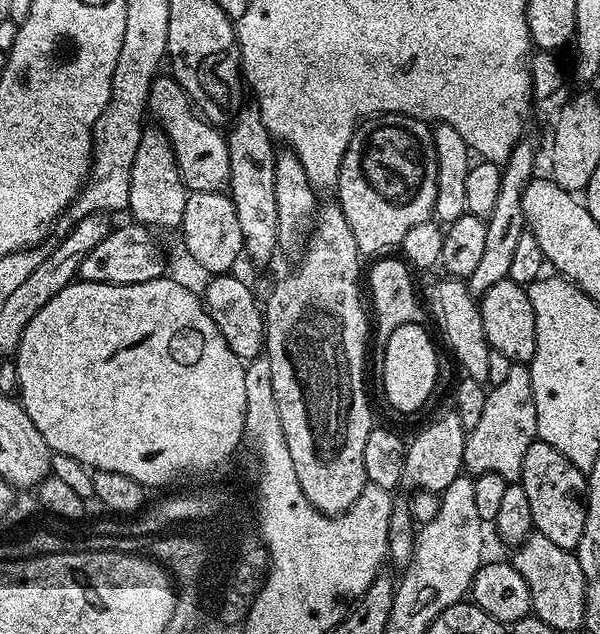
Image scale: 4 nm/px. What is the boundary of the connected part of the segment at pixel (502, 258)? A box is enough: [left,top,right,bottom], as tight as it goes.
[465,139,535,298]

